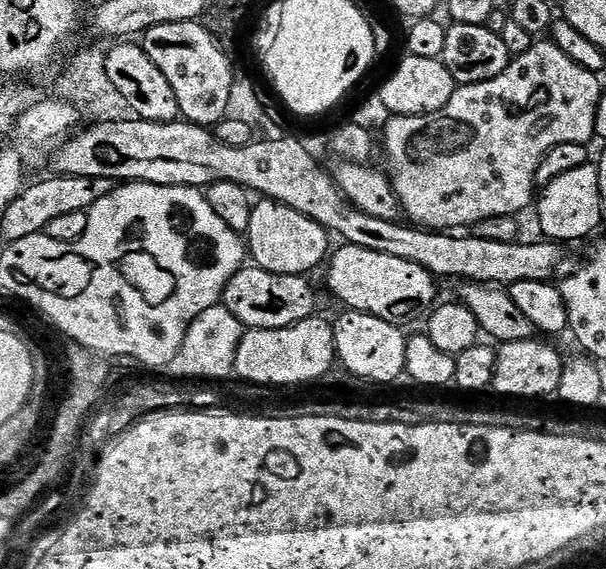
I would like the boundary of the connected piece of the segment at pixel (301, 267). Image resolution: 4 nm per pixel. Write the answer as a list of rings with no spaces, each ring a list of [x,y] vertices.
[[[258,200],[253,203],[251,223],[246,230],[248,254],[253,265],[277,274],[309,275],[309,270],[321,267],[331,253],[331,235],[308,216],[279,202]]]

